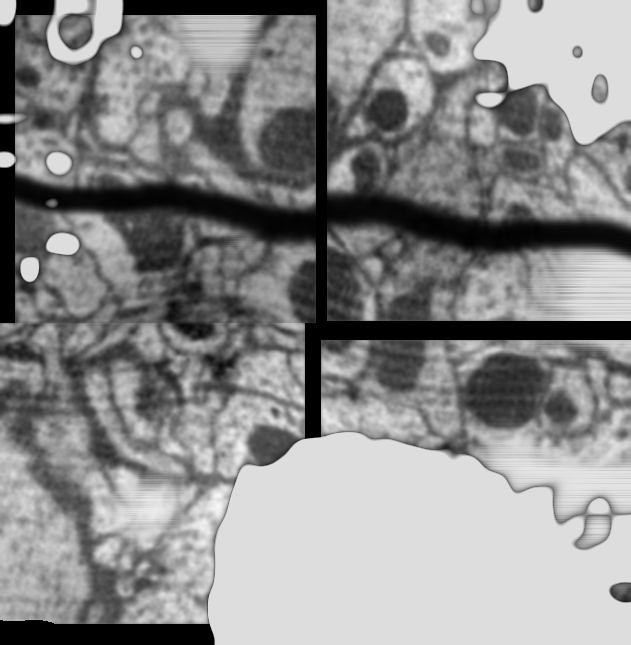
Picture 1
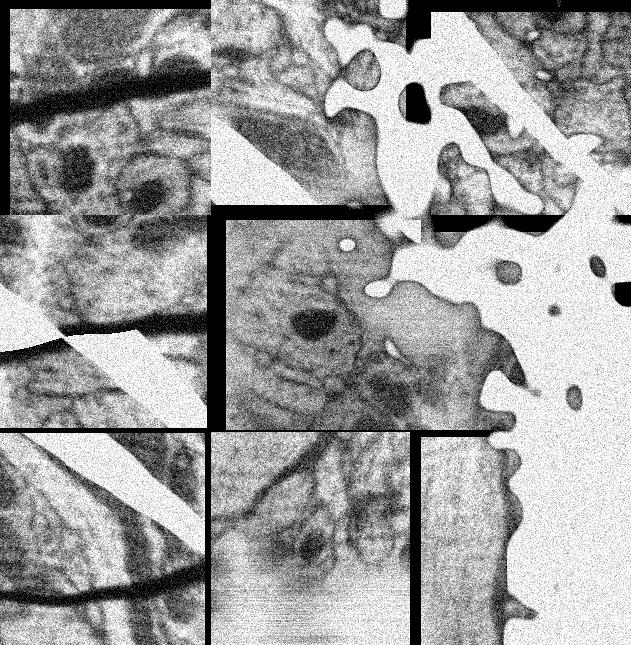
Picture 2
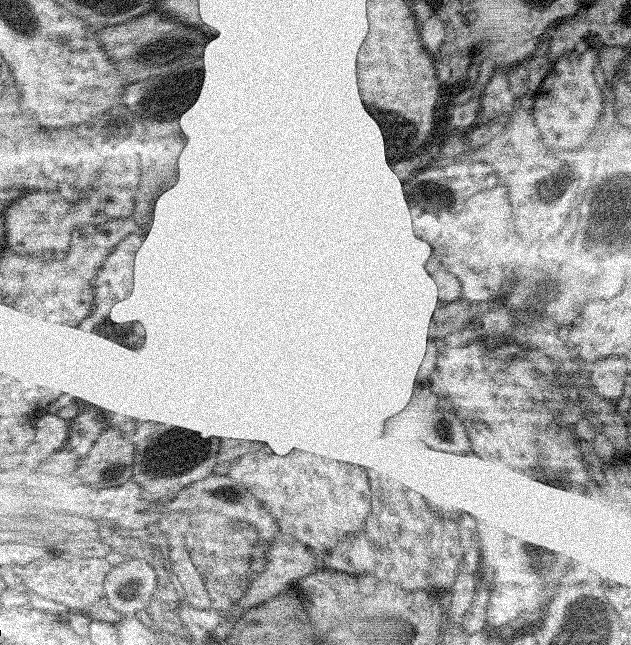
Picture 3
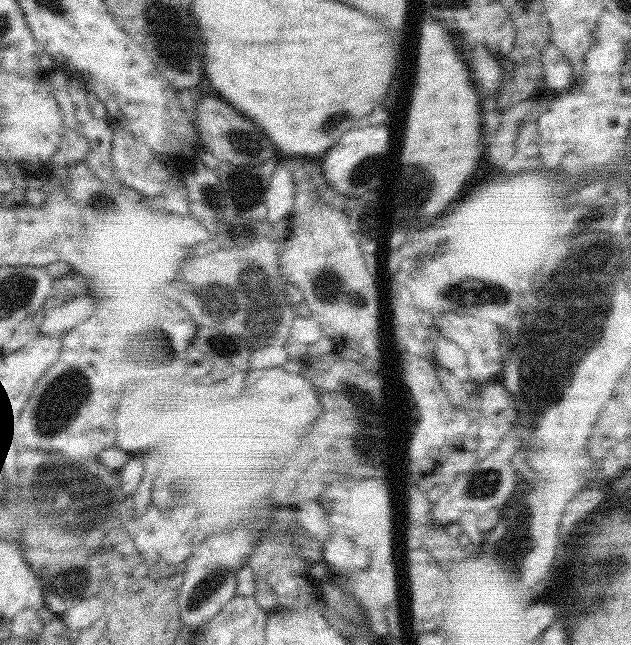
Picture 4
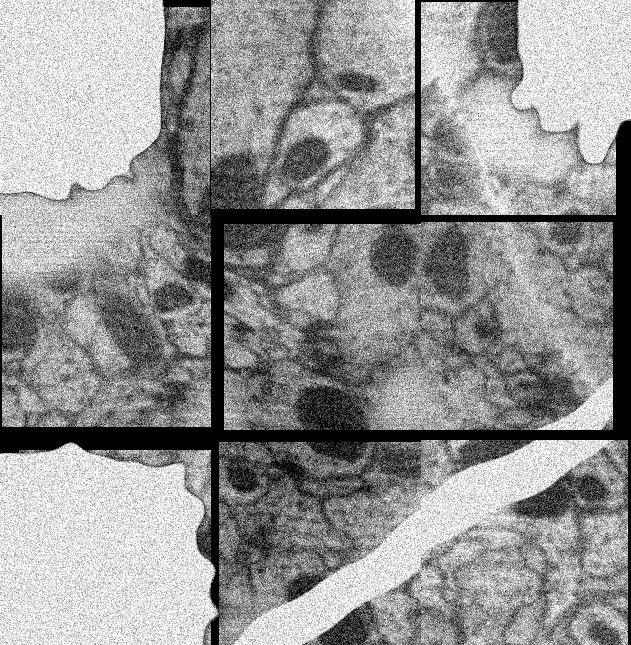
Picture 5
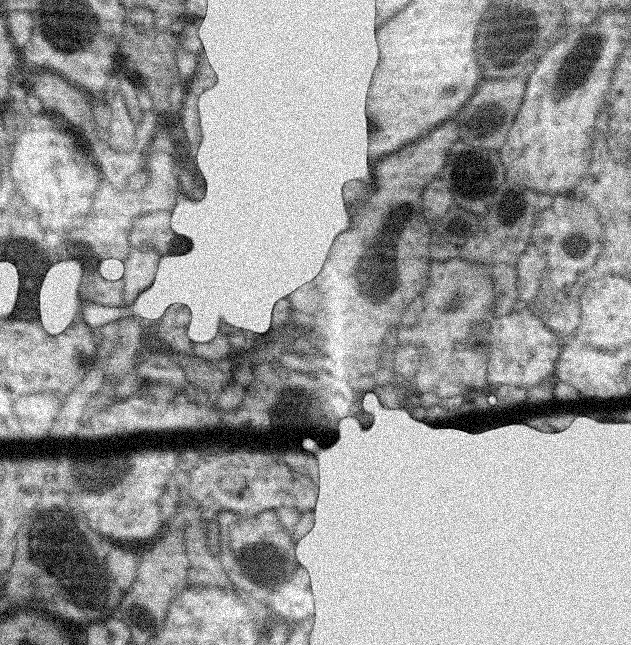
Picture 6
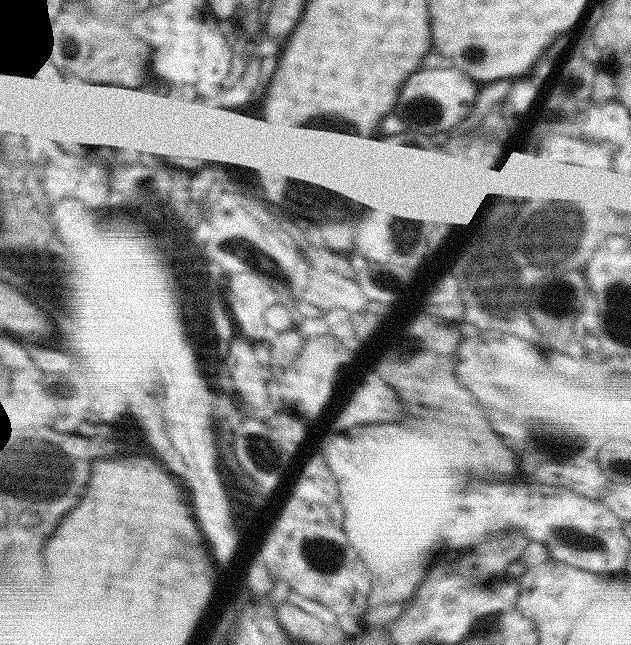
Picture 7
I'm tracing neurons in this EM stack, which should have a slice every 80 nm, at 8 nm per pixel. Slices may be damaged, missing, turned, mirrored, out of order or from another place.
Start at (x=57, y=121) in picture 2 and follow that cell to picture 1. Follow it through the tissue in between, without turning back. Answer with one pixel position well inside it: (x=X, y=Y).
(x=498, y=288)

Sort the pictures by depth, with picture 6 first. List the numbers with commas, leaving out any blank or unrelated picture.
6, 3, 5, 1, 4, 7, 2

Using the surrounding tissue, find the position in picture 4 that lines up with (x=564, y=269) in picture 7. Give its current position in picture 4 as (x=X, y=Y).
(x=209, y=325)

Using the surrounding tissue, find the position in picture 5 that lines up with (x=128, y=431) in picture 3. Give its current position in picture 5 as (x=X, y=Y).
(x=518, y=413)

